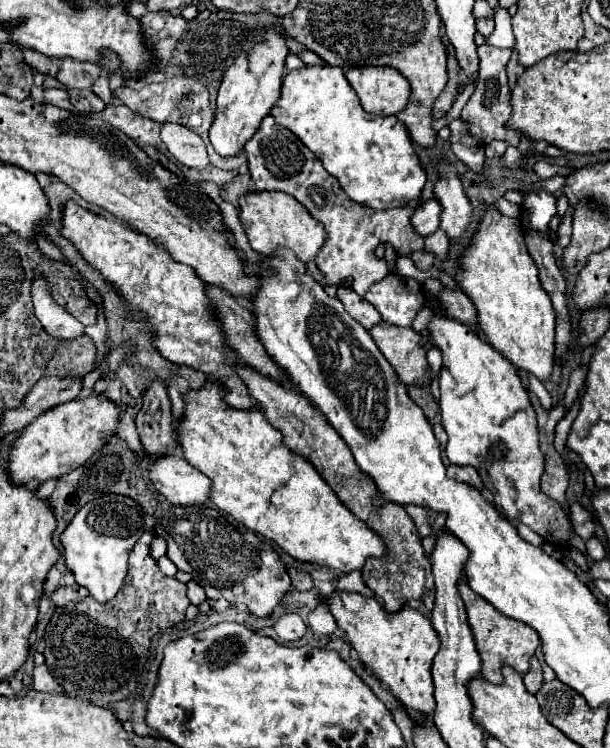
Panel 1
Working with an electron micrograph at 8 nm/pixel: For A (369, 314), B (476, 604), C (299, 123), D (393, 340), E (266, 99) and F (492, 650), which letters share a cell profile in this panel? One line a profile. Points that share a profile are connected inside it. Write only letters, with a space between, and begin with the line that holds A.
A
B F
C
D
E

